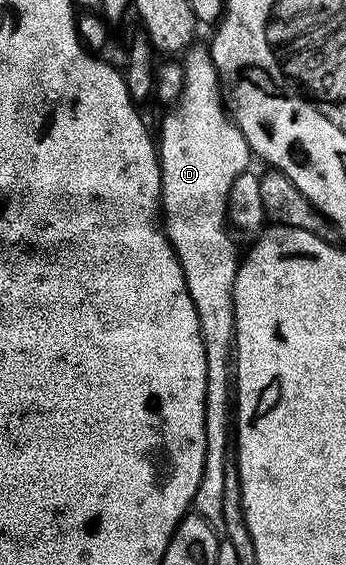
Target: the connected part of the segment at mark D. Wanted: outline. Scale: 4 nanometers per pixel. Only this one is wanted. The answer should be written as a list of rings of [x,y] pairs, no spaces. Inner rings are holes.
[[[194,45],[189,48],[184,56],[185,64],[185,89],[181,100],[173,108],[173,115],[169,115],[161,123],[161,139],[159,135],[159,158],[161,160],[161,206],[163,208],[163,226],[168,234],[169,242],[173,245],[173,252],[177,254],[179,265],[183,269],[183,277],[187,281],[187,293],[191,293],[191,301],[195,305],[195,313],[199,317],[199,329],[205,342],[205,356],[207,357],[207,393],[205,394],[205,432],[207,433],[207,453],[203,457],[203,477],[199,481],[199,489],[195,489],[192,510],[210,521],[220,520],[223,515],[223,469],[227,462],[227,451],[231,449],[231,356],[235,351],[235,313],[233,312],[233,282],[237,276],[239,266],[239,251],[237,255],[237,243],[234,232],[231,230],[229,221],[229,194],[239,173],[243,173],[250,166],[251,152],[243,133],[233,122],[227,104],[223,98],[219,73],[215,69],[213,59],[209,55],[208,46]]]

